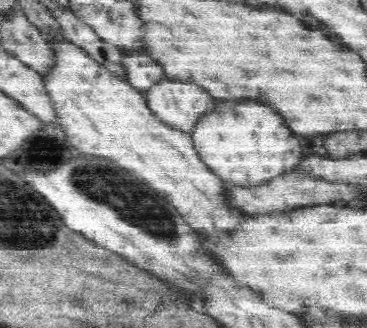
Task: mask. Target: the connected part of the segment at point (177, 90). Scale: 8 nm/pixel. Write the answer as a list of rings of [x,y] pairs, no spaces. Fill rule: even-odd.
[[[165,78],[144,92],[144,98],[149,108],[164,123],[181,132],[191,134],[197,127],[201,117],[209,115],[218,108],[219,101],[206,89],[194,82]]]

